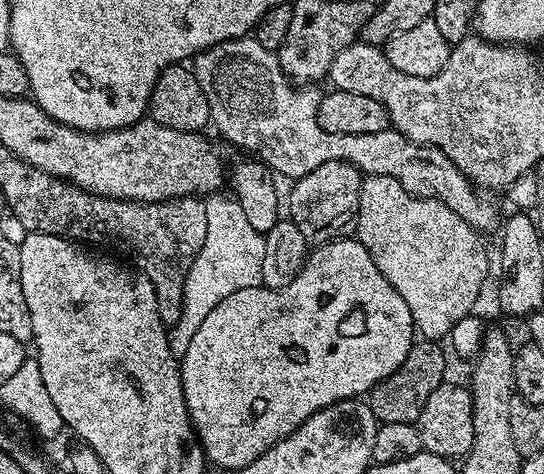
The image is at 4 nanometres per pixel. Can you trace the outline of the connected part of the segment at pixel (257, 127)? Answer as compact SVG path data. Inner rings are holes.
M255 37L215 43L213 47L207 47L205 51L195 56L191 69L198 77L198 85L202 85L202 91L206 93L214 127L216 123L217 129L234 146L253 151L251 154L260 162L267 164L277 176L285 175L288 181L295 181L306 173L310 173L310 169L318 169L318 165L326 165L326 161L342 161L349 163L351 167L356 167L365 176L394 177L394 181L398 181L411 195L442 201L450 209L454 209L454 213L458 213L458 217L462 217L462 221L466 221L466 225L470 225L478 233L492 231L495 227L497 230L502 215L496 212L495 205L484 204L480 200L481 192L473 187L471 181L460 172L458 165L454 165L454 161L450 161L450 157L446 157L446 153L442 153L437 147L410 141L410 137L406 137L401 131L395 129L361 135L335 135L324 131L322 125L318 125L321 88L316 85L293 83L280 67L277 52L258 45Z

